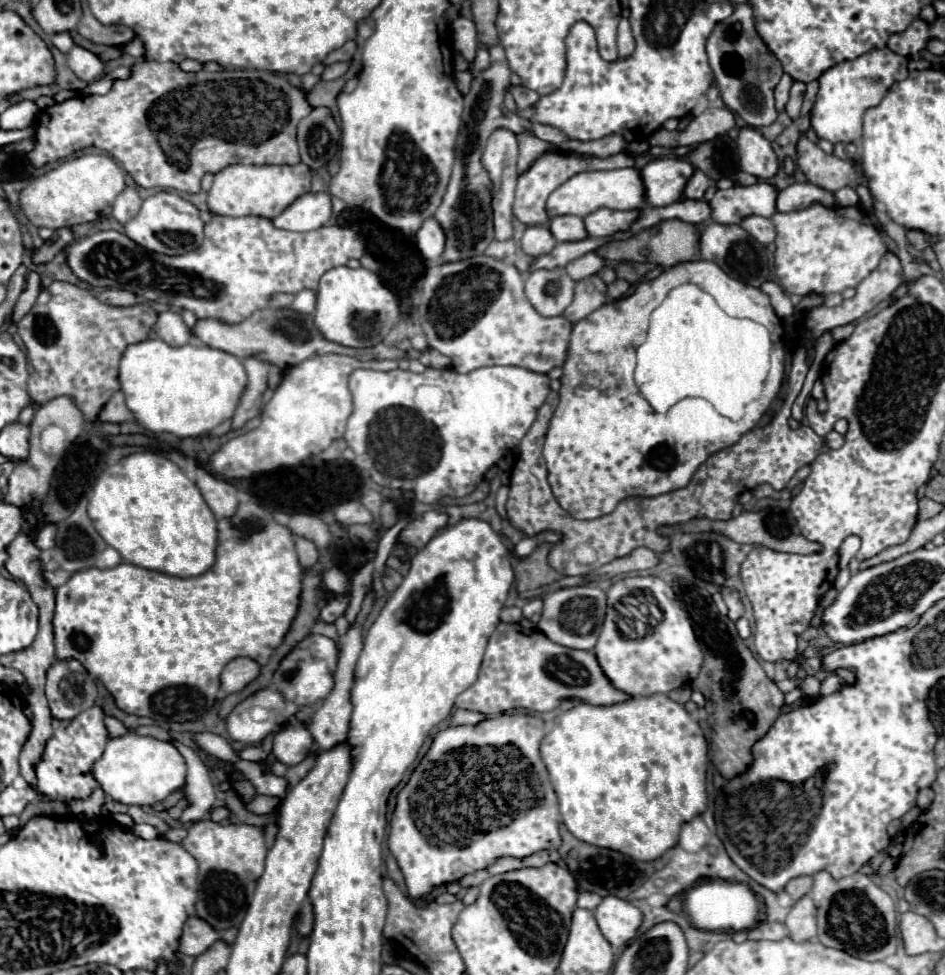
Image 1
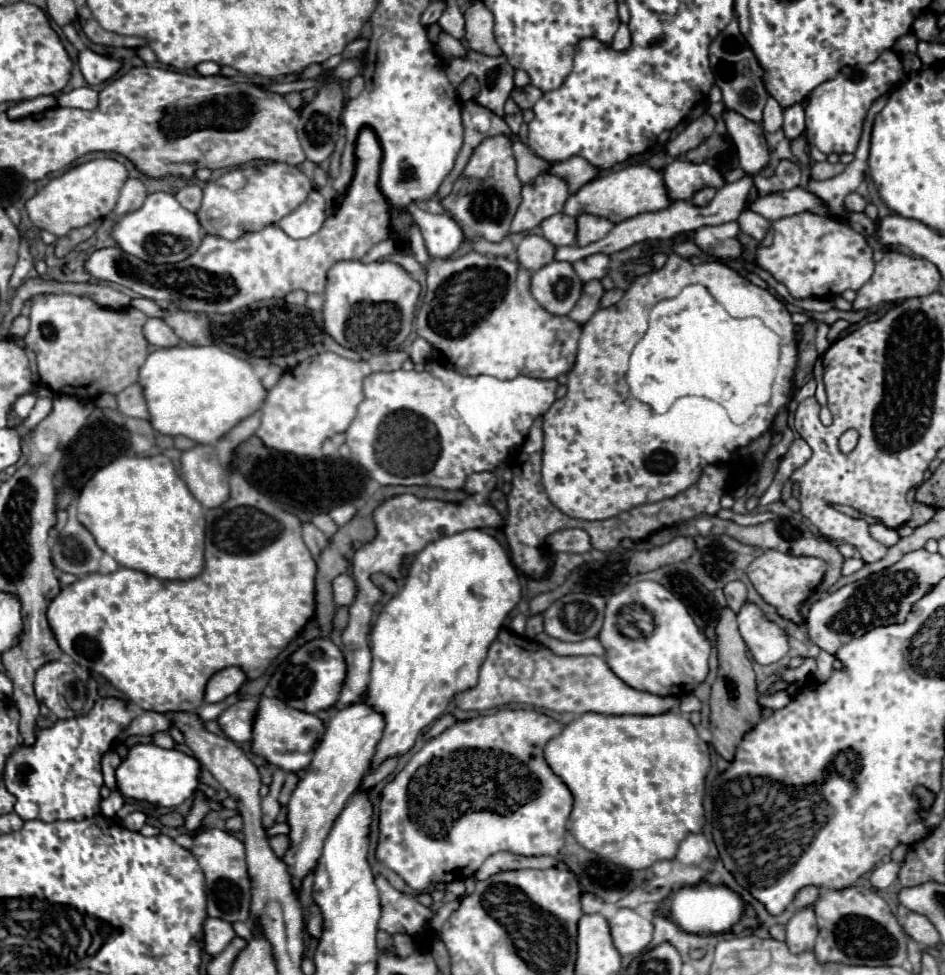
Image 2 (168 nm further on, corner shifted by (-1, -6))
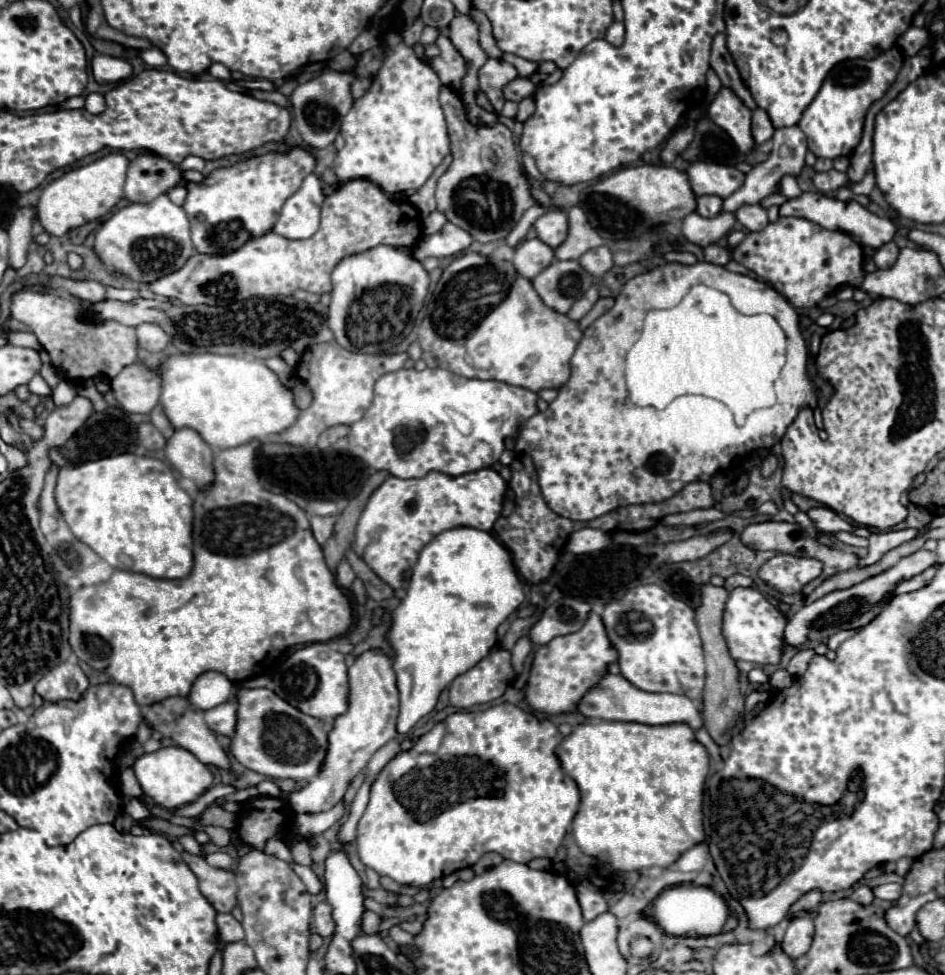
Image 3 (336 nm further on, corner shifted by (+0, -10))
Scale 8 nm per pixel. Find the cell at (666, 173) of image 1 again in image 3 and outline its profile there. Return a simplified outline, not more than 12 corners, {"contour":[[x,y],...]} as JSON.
{"contour":[[697,161],[685,173],[695,197],[725,199],[743,185],[743,173]]}

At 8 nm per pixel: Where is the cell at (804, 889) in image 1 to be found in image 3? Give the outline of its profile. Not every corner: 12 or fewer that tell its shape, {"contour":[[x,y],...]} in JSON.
{"contour":[[809,891],[797,899],[791,913],[813,911],[821,903],[821,891]]}

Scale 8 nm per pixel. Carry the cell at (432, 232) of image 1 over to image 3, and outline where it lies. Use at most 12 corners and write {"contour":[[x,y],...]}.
{"contour":[[453,223],[423,237],[415,259],[451,257],[471,245],[471,235]]}

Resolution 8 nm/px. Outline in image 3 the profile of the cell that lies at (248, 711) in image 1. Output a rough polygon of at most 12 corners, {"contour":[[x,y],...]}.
{"contour":[[233,701],[205,711],[209,729],[233,737],[237,705]]}

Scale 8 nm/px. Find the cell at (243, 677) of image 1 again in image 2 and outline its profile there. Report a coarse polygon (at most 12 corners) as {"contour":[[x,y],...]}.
{"contour":[[238,667],[222,669],[208,679],[206,703],[224,701],[246,681]]}

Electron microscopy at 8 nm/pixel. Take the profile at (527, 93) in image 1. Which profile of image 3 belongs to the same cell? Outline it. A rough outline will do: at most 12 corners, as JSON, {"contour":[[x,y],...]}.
{"contour":[[517,77],[503,95],[507,101],[521,103],[533,97],[537,85],[531,79]]}

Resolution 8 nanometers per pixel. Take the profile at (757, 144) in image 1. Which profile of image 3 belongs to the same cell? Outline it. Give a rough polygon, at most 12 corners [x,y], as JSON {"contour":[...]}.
{"contour":[[721,89],[709,117],[729,133],[741,155],[755,147],[751,111]]}

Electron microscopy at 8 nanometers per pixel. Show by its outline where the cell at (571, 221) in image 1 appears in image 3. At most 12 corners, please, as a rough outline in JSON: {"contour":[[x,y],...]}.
{"contour":[[563,211],[541,215],[533,227],[553,249],[565,241],[569,229]]}

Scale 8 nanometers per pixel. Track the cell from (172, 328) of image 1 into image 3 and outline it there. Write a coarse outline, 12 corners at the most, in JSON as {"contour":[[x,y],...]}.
{"contour":[[137,325],[139,345],[163,351],[171,337],[159,325]]}

